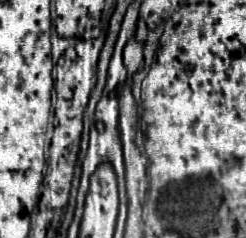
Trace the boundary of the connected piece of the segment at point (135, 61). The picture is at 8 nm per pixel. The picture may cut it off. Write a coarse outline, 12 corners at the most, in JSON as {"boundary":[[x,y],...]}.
{"boundary":[[136,38],[123,51],[127,75],[132,76],[143,62],[143,44]]}

